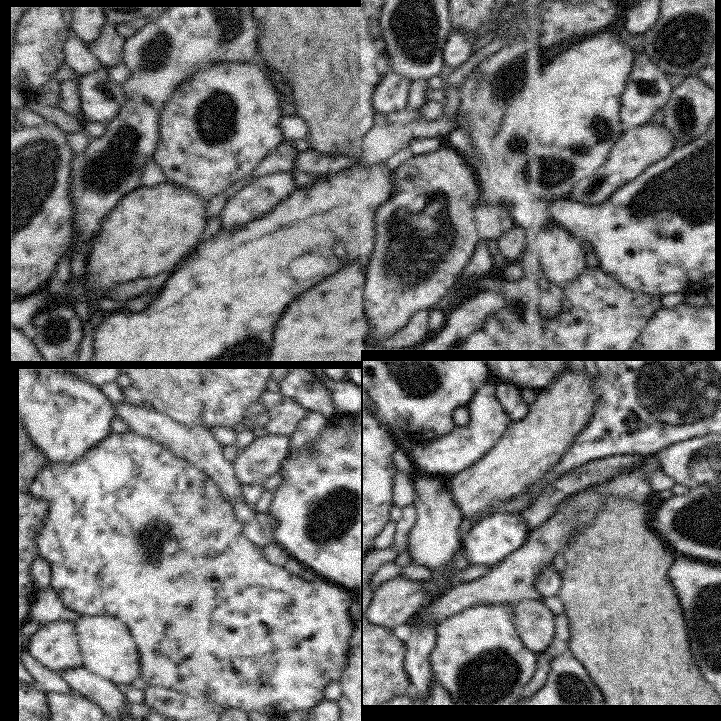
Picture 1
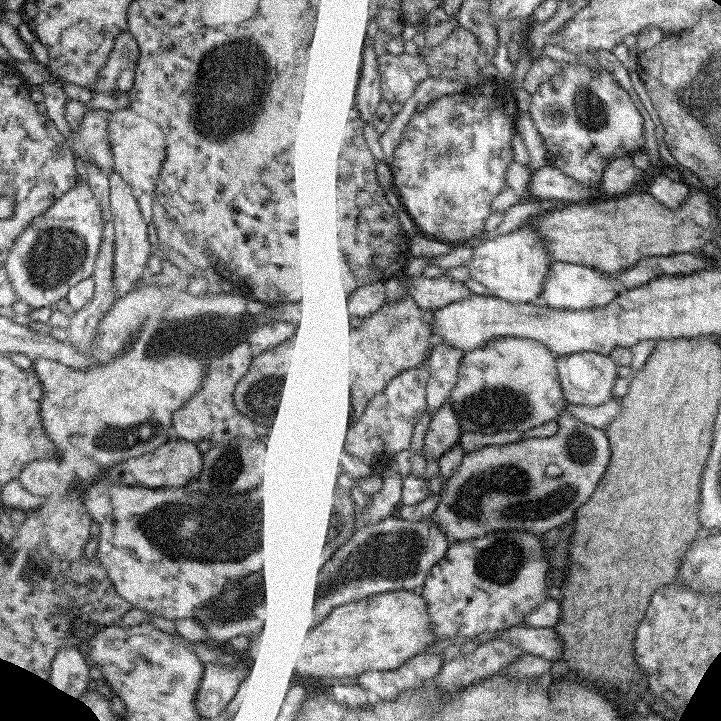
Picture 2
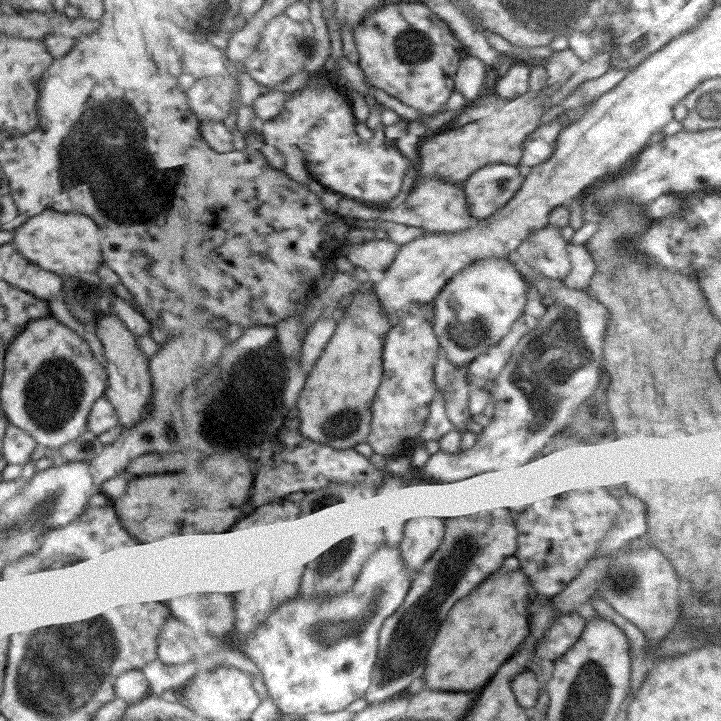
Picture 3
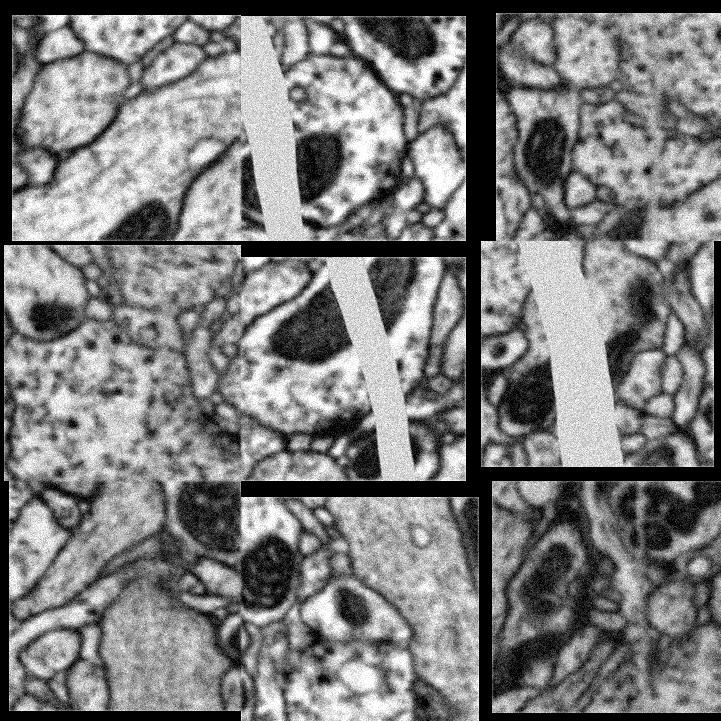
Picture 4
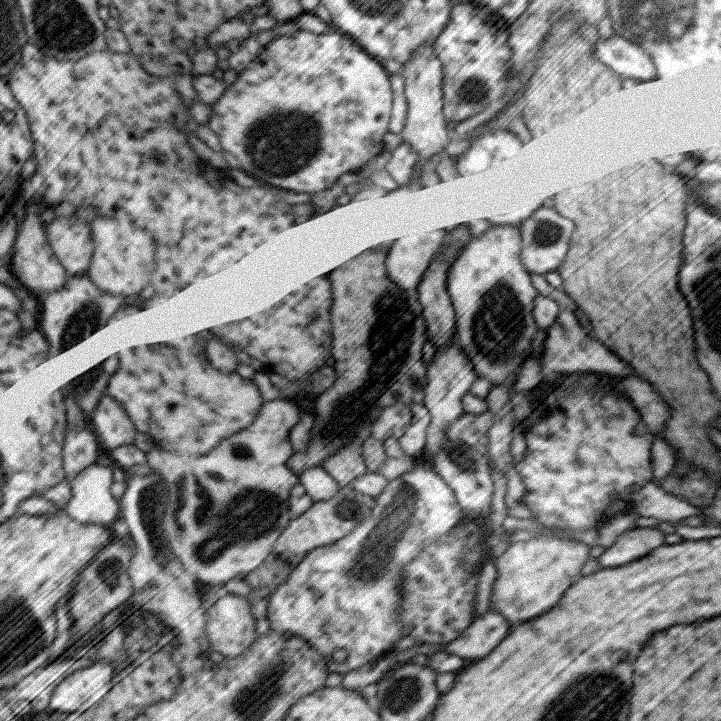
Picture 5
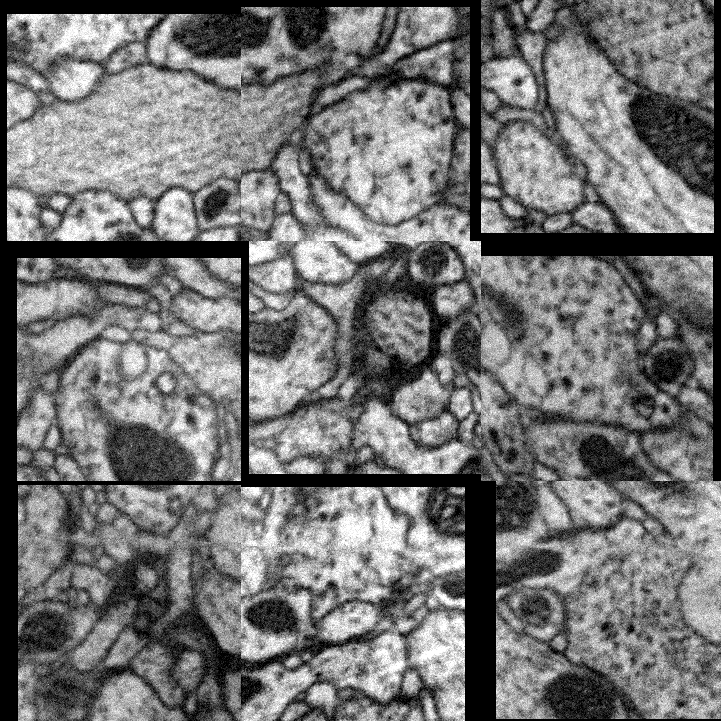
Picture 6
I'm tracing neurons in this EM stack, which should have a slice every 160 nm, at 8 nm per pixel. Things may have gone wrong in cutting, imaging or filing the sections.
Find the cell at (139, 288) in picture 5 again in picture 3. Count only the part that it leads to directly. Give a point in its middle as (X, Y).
(68, 244)

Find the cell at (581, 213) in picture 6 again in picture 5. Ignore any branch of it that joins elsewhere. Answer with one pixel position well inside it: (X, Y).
(482, 638)

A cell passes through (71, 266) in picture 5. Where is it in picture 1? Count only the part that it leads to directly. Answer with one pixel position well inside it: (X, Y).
(55, 646)

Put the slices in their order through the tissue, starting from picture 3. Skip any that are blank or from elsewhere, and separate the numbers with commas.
3, 2, 1, 4, 5, 6

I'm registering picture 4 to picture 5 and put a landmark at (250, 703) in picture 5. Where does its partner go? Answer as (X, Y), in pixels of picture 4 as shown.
(701, 674)

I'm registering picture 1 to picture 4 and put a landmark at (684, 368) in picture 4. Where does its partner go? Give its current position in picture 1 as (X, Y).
(72, 35)

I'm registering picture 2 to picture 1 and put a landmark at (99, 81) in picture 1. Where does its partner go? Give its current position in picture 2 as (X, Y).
(429, 473)

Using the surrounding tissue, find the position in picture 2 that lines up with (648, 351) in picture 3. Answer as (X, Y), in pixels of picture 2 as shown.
(621, 515)

